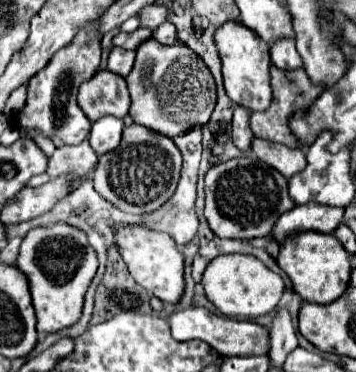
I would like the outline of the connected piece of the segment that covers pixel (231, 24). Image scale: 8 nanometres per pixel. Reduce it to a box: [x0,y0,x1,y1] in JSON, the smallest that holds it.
[214,21,272,111]

